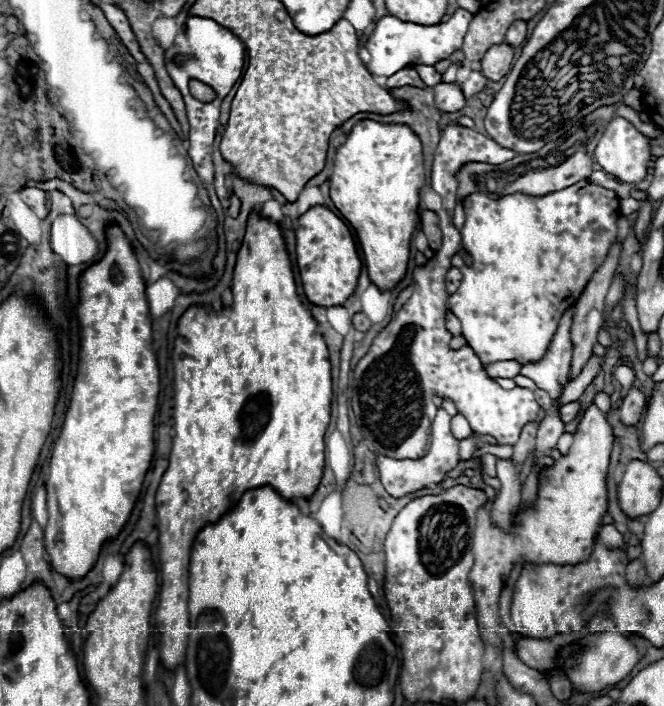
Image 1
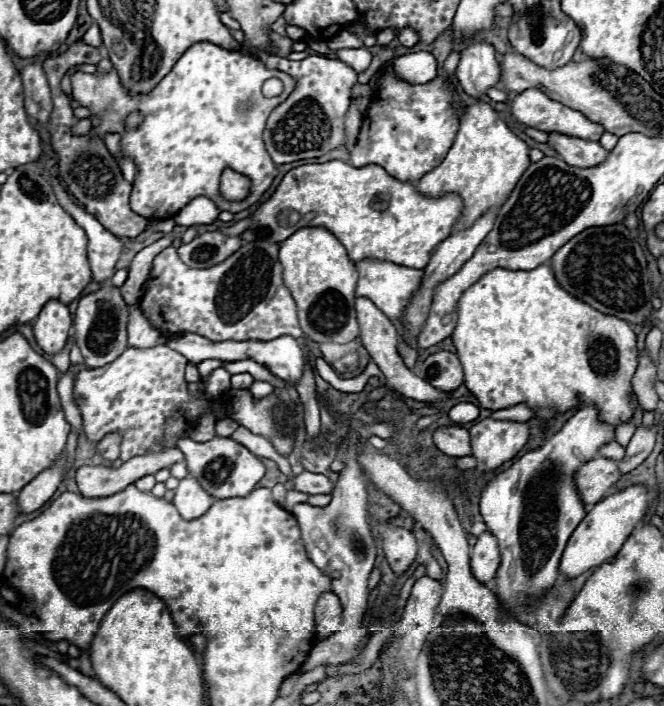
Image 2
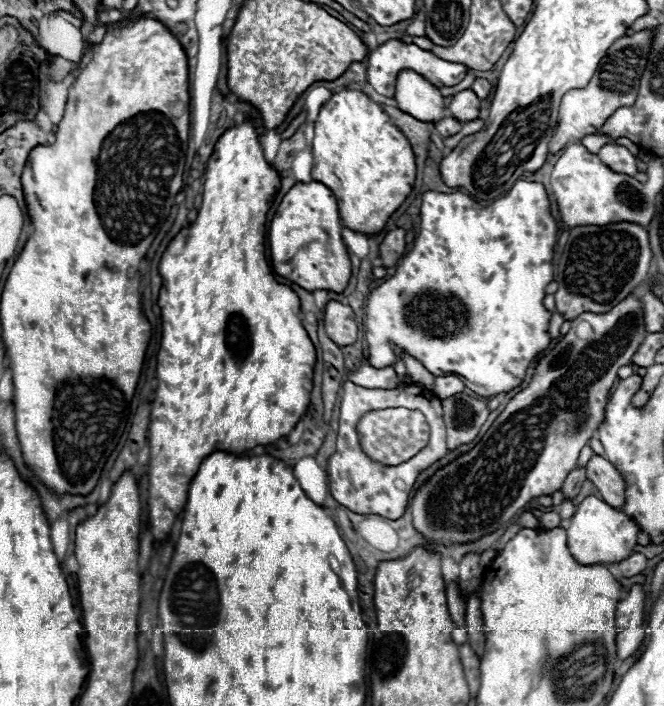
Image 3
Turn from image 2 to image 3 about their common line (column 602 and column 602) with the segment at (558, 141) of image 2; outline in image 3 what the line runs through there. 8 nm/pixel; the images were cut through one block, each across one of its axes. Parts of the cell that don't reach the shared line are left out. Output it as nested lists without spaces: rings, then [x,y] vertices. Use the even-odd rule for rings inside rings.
[[[606,144],[598,154],[600,154],[600,160],[606,166],[610,166],[614,172],[622,172],[622,174],[628,174],[628,176],[634,176],[638,172],[636,156],[632,152],[628,152],[624,146]]]

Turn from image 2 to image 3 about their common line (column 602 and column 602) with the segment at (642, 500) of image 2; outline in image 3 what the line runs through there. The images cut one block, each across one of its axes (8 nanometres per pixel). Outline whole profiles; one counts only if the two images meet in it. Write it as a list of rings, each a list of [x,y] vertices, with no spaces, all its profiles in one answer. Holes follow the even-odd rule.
[[[588,496],[578,508],[576,514],[570,518],[568,526],[568,548],[570,554],[580,562],[580,564],[592,564],[592,562],[622,562],[626,560],[634,546],[636,546],[636,536],[640,528],[636,520],[628,514],[624,514],[618,508],[612,508],[598,496]]]

